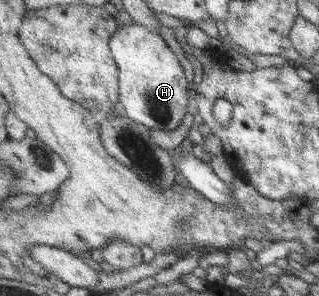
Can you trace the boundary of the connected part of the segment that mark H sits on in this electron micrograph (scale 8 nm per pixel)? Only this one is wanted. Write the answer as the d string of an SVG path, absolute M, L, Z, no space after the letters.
M138 23L118 27L108 46L118 68L118 96L125 116L132 122L152 130L165 130L170 134L180 128L187 113L190 83L176 54L158 33Z

